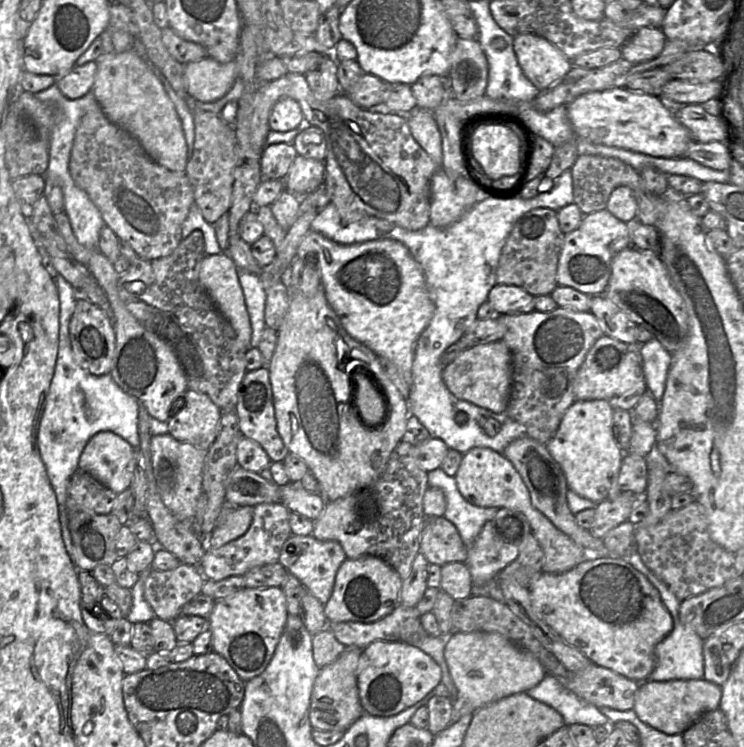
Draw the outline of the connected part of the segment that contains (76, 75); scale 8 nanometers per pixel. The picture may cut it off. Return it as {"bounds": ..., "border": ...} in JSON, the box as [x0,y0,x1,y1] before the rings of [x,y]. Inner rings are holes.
{"bounds":[57,61,97,99],"border":[[[96,61],[75,66],[61,78],[57,85],[61,93],[69,99],[78,99],[92,90],[97,72]]]}

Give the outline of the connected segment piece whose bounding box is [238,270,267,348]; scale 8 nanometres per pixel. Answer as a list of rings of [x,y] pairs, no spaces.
[[[238,270],[238,278],[251,324],[250,346],[257,348],[266,327],[264,312],[267,286],[264,278],[247,271]]]

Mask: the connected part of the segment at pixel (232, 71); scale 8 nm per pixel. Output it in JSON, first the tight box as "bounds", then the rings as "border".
{"bounds":[183,57,238,102],"border":[[[207,57],[183,65],[187,94],[201,102],[222,98],[238,79],[234,61],[219,63]]]}

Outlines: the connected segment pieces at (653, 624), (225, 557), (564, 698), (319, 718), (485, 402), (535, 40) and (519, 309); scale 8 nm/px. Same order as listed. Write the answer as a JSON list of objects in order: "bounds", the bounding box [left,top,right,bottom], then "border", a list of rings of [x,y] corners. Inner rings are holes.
[{"bounds":[528,557,673,683],"border":[[[626,557],[585,560],[573,569],[551,574],[542,572],[528,588],[534,611],[555,633],[577,648],[591,663],[608,668],[638,683],[647,681],[656,664],[655,647],[673,629],[671,614],[659,591]]]},{"bounds":[198,503,293,581],"border":[[[283,503],[254,506],[253,519],[247,532],[220,548],[206,550],[198,569],[205,579],[220,581],[231,576],[244,576],[255,567],[278,563],[284,543],[293,535],[289,525],[290,513]]]},{"bounds":[526,674,611,727],"border":[[[547,674],[539,684],[528,690],[526,693],[531,698],[554,708],[561,714],[566,726],[572,724],[584,724],[590,727],[596,727],[611,724],[609,719],[600,712],[599,708],[578,697],[564,685],[562,680],[552,674]]]},{"bounds":[309,648,363,731],"border":[[[346,648],[331,664],[322,668],[313,684],[309,720],[313,729],[346,731],[363,714],[357,685],[357,668],[363,649]]]},{"bounds":[442,340,512,414],"border":[[[502,340],[476,345],[462,351],[442,372],[445,385],[455,397],[498,414],[505,413],[508,407],[512,377],[512,355]]]},{"bounds":[513,34,573,90],"border":[[[535,34],[514,37],[513,47],[525,76],[540,90],[552,87],[573,67],[563,52]]]},{"bounds":[487,284,535,315],"border":[[[496,284],[487,302],[499,315],[525,314],[535,311],[535,297],[521,287]]]}]

